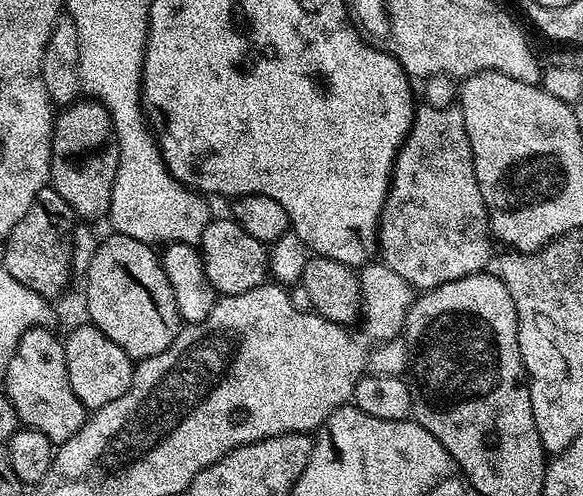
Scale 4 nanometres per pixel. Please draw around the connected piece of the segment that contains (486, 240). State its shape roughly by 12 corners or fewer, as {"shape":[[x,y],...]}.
{"shape":[[416,107],[377,225],[414,291],[494,257],[463,112]]}

